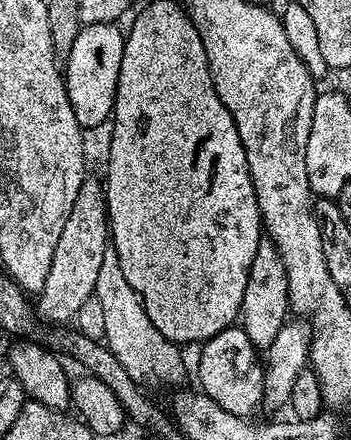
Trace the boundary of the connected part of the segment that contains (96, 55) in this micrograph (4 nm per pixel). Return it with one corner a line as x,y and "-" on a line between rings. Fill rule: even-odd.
116,23
84,25
75,38
75,46
71,46
69,59
64,61
67,98
71,102
71,110
75,110
75,122
79,122
82,130
110,123
126,37
126,33
117,27

